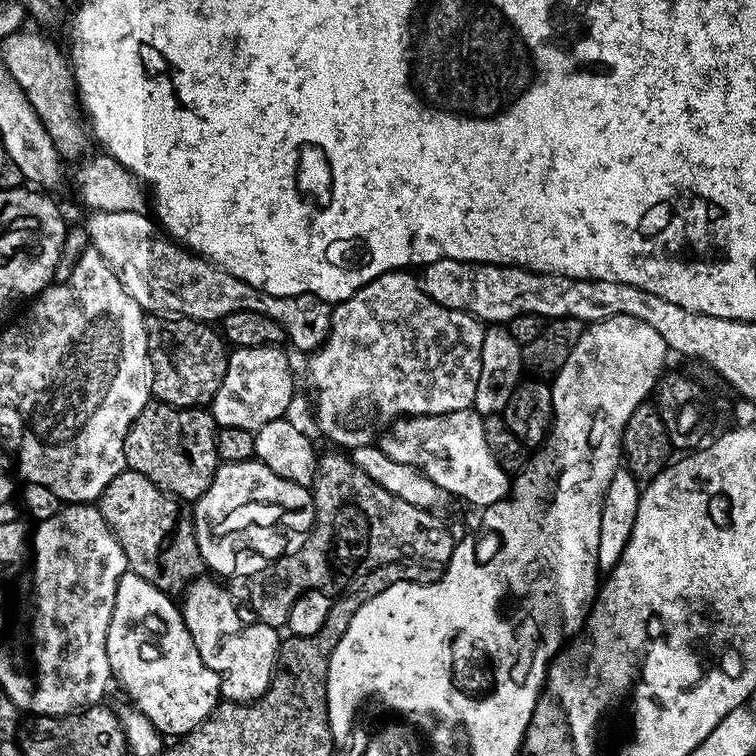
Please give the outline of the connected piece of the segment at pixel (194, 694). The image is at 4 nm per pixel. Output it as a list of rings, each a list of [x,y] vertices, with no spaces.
[[[127,571],[122,574],[122,578],[118,582],[118,590],[114,594],[114,610],[110,614],[110,626],[106,634],[106,658],[110,662],[110,670],[112,671],[115,683],[120,683],[122,687],[128,691],[128,696],[131,703],[141,712],[146,718],[150,718],[150,722],[160,731],[165,737],[183,738],[189,732],[193,732],[200,723],[212,713],[217,704],[220,703],[222,697],[220,694],[220,676],[214,674],[214,670],[210,670],[202,662],[202,658],[198,654],[198,650],[194,646],[194,642],[188,633],[188,627],[184,625],[184,613],[178,607],[169,593],[162,591],[158,586],[154,586],[150,582],[146,582],[146,578],[138,578],[138,574]]]

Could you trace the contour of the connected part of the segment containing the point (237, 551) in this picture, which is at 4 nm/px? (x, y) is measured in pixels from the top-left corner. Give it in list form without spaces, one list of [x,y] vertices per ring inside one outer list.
[[[255,458],[229,464],[221,463],[208,489],[194,501],[193,508],[196,509],[191,509],[190,515],[204,567],[209,573],[217,572],[220,576],[228,576],[227,578],[237,575],[236,567],[240,564],[240,555],[243,552],[257,552],[260,556],[268,556],[264,558],[275,558],[289,547],[288,536],[299,537],[308,533],[316,517],[311,491],[305,485],[295,484],[274,474],[270,466]]]

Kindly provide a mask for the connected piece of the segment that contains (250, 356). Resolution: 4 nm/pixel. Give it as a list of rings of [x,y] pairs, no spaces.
[[[280,346],[270,348],[237,348],[228,352],[226,374],[222,378],[222,386],[218,386],[218,394],[214,394],[210,405],[212,417],[220,428],[238,426],[238,430],[250,430],[266,426],[266,422],[274,422],[285,415],[284,412],[292,404],[292,364],[288,361],[285,349]]]

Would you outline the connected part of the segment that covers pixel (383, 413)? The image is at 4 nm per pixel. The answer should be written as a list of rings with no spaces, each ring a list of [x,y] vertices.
[[[408,270],[387,272],[374,278],[366,286],[362,286],[350,298],[337,303],[332,310],[332,325],[324,344],[307,357],[308,380],[316,391],[316,424],[320,432],[328,440],[333,440],[333,445],[344,450],[361,448],[373,443],[389,426],[396,423],[401,417],[410,416],[441,416],[447,412],[457,412],[472,408],[474,390],[478,390],[478,374],[482,370],[482,338],[485,325],[468,312],[450,310],[438,302],[434,302],[425,294],[424,289],[414,279],[413,273]]]

